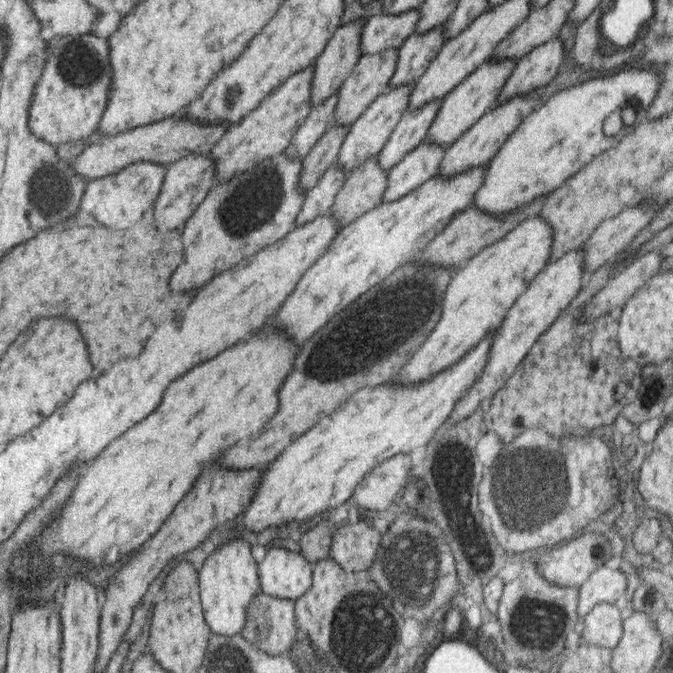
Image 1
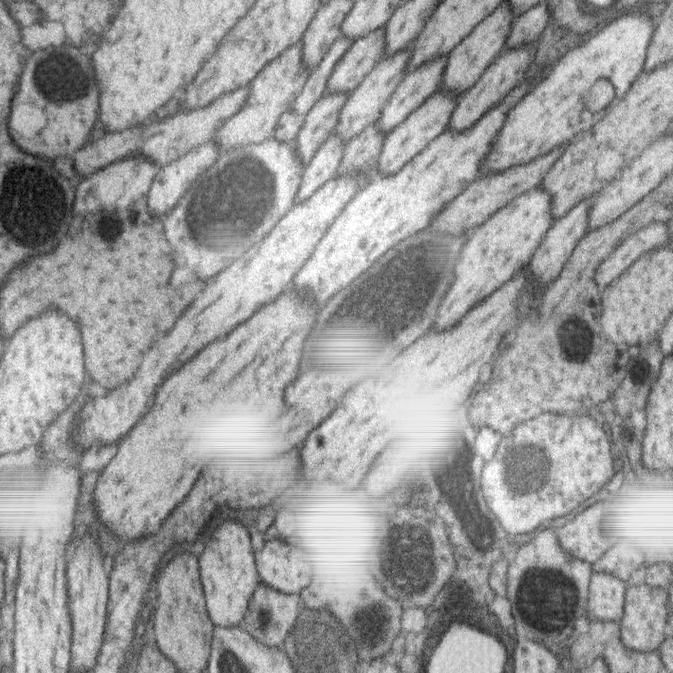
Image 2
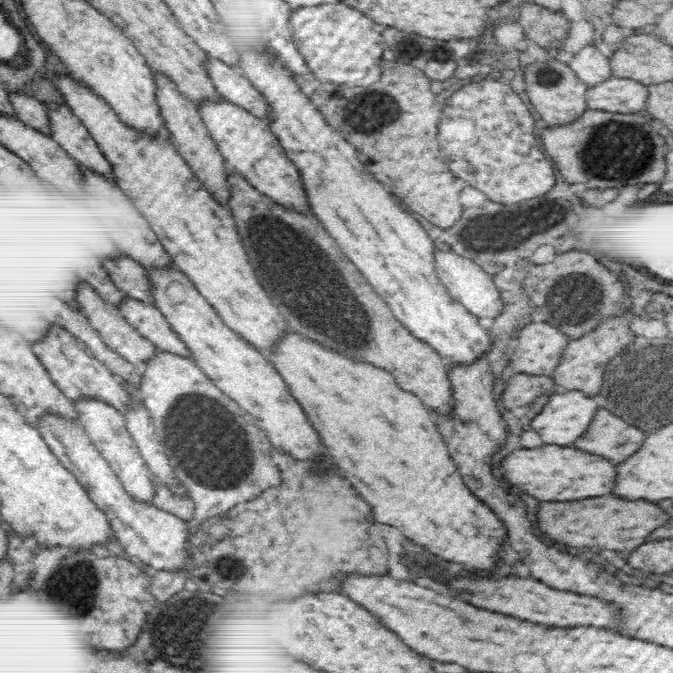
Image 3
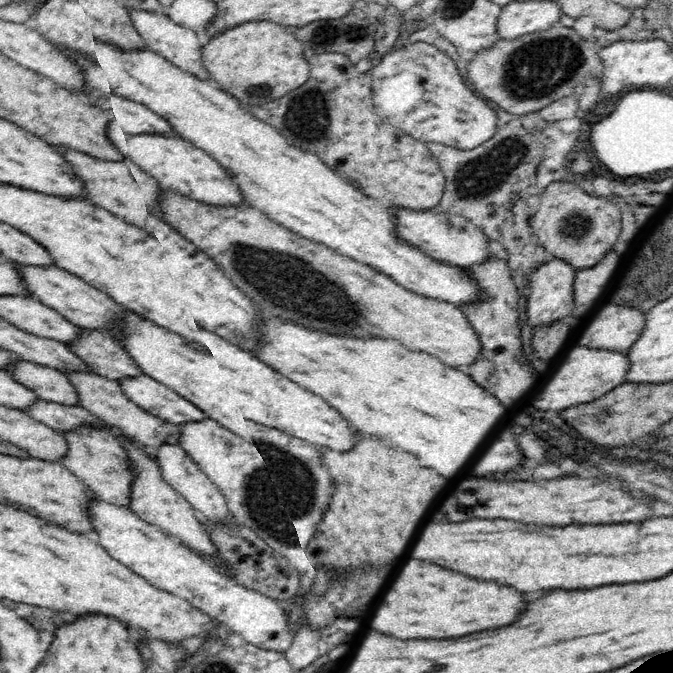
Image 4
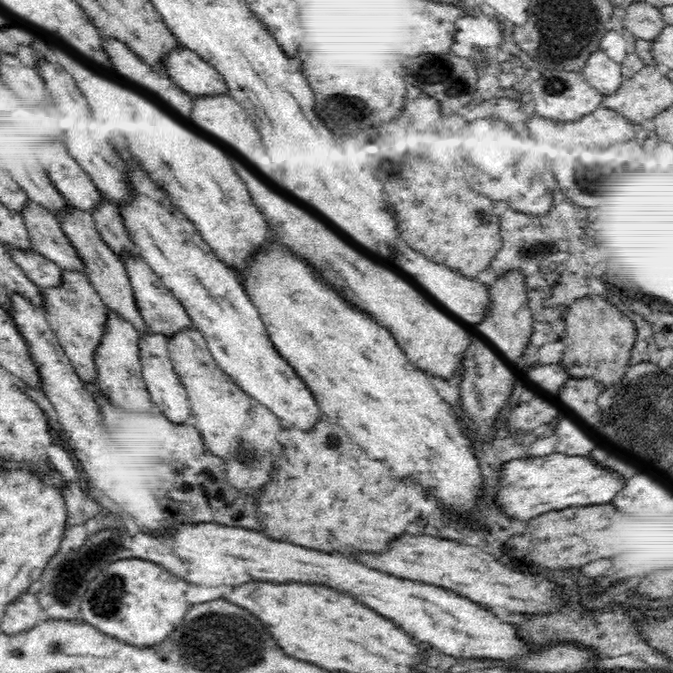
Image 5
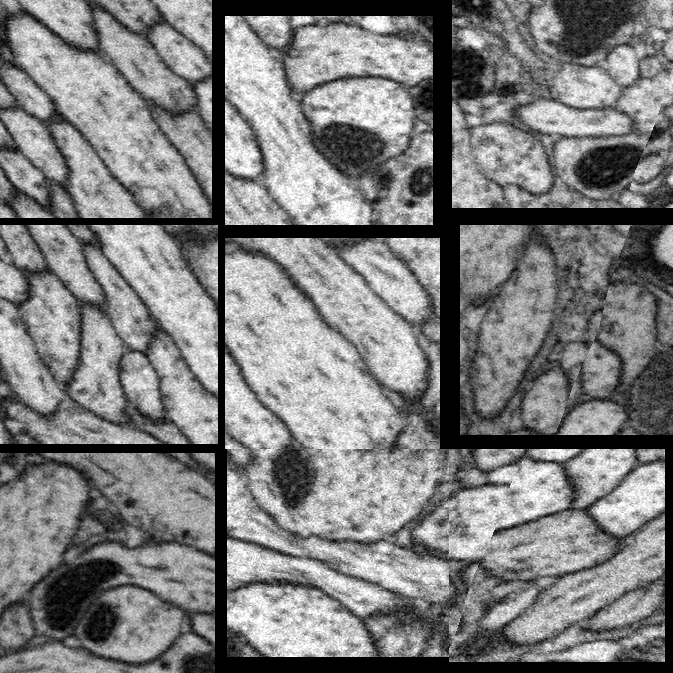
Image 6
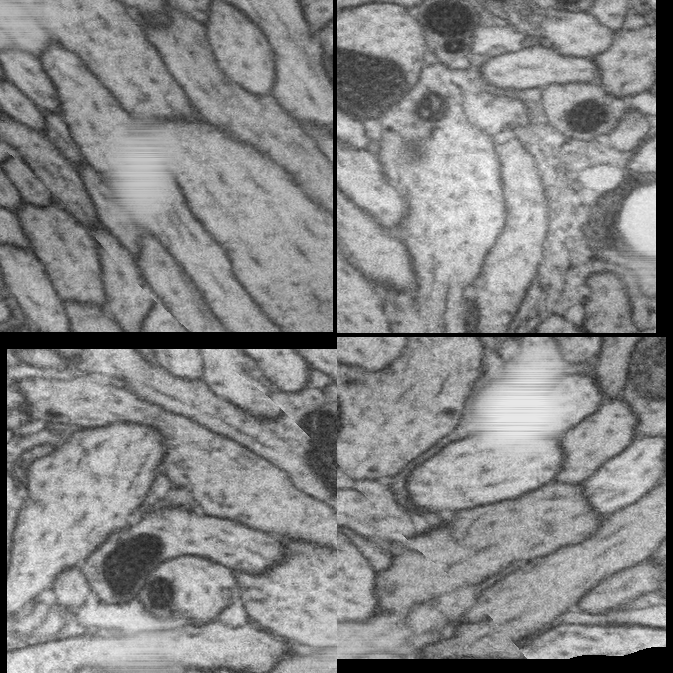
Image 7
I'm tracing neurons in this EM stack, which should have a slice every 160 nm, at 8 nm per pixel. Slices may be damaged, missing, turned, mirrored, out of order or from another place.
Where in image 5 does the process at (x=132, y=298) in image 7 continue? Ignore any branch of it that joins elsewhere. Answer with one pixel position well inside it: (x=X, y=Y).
(x=120, y=381)

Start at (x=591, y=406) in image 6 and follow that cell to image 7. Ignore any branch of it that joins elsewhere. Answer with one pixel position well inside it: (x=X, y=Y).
(x=576, y=395)

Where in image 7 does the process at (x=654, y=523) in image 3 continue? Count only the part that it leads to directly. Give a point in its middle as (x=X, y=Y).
(x=422, y=590)

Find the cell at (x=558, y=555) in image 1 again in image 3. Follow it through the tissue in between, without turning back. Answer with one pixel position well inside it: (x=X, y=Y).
(x=557, y=94)

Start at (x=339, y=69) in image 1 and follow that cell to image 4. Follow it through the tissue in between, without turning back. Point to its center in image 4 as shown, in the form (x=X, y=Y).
(x=19, y=428)

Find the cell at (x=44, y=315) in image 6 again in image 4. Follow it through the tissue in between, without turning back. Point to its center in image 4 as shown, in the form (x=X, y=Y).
(x=103, y=464)

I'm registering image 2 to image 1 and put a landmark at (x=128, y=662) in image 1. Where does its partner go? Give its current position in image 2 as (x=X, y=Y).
(x=146, y=659)

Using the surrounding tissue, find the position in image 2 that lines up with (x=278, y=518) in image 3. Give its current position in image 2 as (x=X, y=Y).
(x=151, y=291)

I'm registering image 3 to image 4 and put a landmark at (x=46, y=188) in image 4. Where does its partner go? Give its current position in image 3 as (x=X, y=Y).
(x=114, y=79)

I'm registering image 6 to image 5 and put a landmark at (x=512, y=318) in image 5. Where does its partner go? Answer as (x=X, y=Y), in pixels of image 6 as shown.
(x=521, y=305)

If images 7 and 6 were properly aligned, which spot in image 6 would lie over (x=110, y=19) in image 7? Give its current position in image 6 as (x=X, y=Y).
(x=105, y=72)

